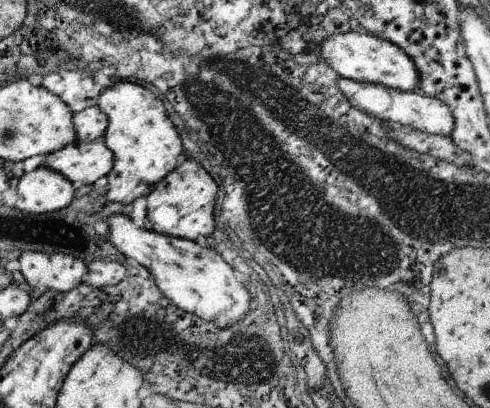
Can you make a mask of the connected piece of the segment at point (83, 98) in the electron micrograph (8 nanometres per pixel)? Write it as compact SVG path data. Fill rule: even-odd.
M55 72L41 78L41 86L59 96L75 114L97 106L101 86L93 82L91 74L81 72Z

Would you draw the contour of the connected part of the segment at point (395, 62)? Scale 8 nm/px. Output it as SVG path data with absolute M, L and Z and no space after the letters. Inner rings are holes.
M341 30L337 34L327 36L321 46L323 62L339 74L339 78L349 78L365 84L381 84L387 88L395 88L401 92L413 92L419 88L419 72L415 70L413 60L393 42L381 40L373 34L357 34L349 30Z

